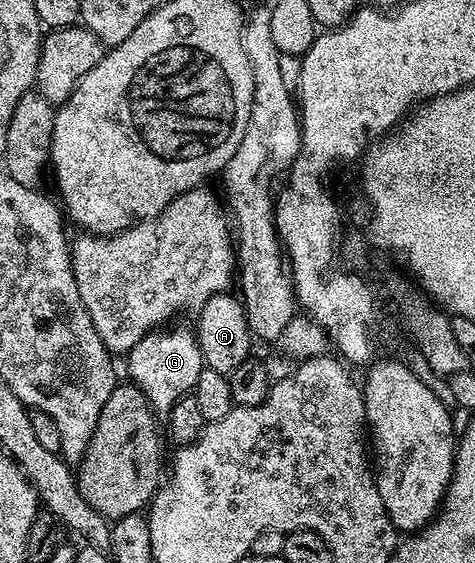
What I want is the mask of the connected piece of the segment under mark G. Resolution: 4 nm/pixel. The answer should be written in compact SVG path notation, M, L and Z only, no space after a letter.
M186 327L170 328L148 334L126 355L127 378L148 399L151 409L160 415L167 414L180 398L193 392L204 367L195 332Z

